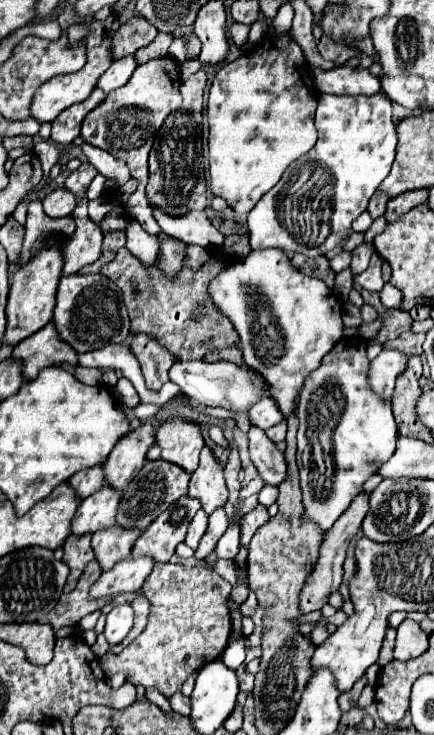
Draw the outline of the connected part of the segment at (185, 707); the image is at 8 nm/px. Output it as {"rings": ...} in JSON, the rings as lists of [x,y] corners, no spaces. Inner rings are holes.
{"rings":[[[176,692],[174,696],[170,696],[170,706],[172,706],[174,712],[180,712],[182,716],[186,716],[188,710],[190,710],[190,698],[186,698],[184,694]]]}

